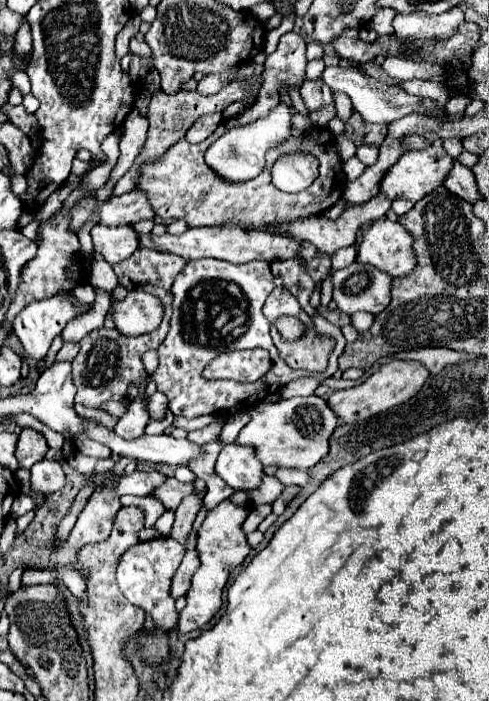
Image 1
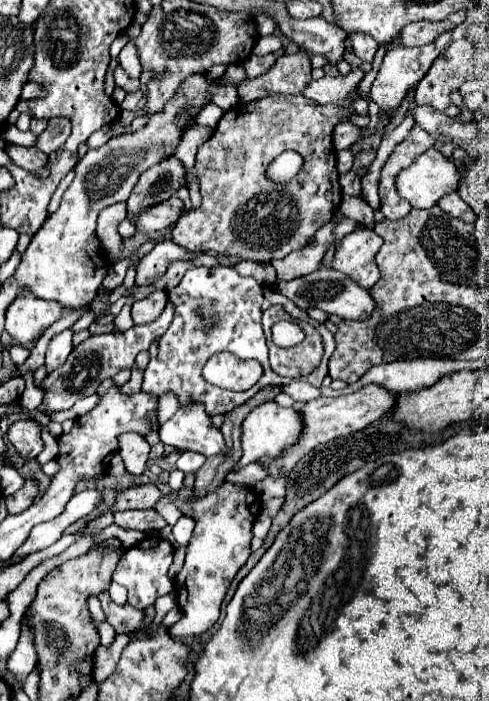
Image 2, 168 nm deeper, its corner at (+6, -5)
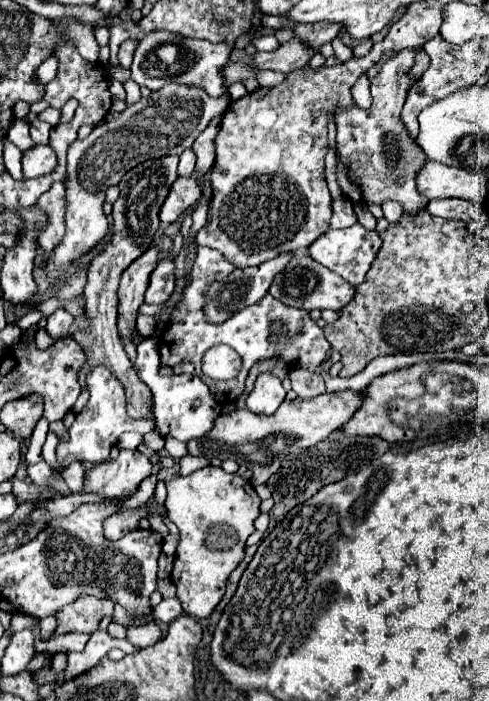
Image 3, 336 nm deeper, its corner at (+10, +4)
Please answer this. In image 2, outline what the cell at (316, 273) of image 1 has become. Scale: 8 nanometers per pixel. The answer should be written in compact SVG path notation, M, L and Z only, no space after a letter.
M332 223L324 225L318 231L318 239L314 243L310 243L308 247L294 251L292 255L288 255L286 259L278 259L276 263L272 263L272 267L276 269L276 277L278 279L296 279L300 275L308 275L312 271L316 271L320 267L322 257L326 255L326 251L332 245Z

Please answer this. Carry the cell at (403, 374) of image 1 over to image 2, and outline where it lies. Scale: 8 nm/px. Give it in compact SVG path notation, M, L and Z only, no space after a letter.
M366 385L356 393L350 395L340 395L340 397L320 397L314 399L310 403L306 403L300 409L300 419L304 425L304 431L300 435L300 439L296 441L296 445L292 445L290 449L284 451L282 457L272 459L272 457L262 457L258 459L258 463L268 471L270 477L286 477L286 473L308 453L312 451L316 445L324 445L336 437L346 437L350 433L356 433L360 429L364 429L366 425L370 425L372 421L380 419L382 415L386 415L396 403L396 395L384 391L382 387L376 385Z

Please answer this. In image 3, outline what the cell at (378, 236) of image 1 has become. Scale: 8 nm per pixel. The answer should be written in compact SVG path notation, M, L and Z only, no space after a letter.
M354 224L344 230L330 230L322 234L312 246L310 246L310 256L320 262L322 266L330 268L332 272L340 274L344 280L348 280L352 286L358 286L364 282L376 254L380 248L380 238L374 230L366 230L362 224Z

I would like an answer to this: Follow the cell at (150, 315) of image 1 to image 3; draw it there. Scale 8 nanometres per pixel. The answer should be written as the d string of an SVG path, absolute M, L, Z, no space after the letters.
M160 260L156 270L150 276L150 286L146 290L146 304L164 304L170 294L174 292L176 276L174 276L174 264L172 260Z

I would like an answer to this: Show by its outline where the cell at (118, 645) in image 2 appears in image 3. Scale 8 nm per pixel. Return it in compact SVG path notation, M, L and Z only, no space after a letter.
M148 622L144 626L130 626L126 628L126 640L134 646L152 646L160 640L162 632L156 626L156 622Z

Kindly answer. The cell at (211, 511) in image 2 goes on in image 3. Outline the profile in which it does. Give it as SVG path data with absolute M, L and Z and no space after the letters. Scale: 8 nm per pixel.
M214 466L200 468L188 476L176 476L166 486L168 486L166 510L170 514L170 520L180 530L180 544L178 544L170 578L178 588L178 600L182 602L184 612L194 618L208 618L224 596L224 588L230 572L244 558L246 538L254 532L254 520L260 514L260 498L254 486L248 480L244 480L240 474L228 474L222 468L214 468Z

